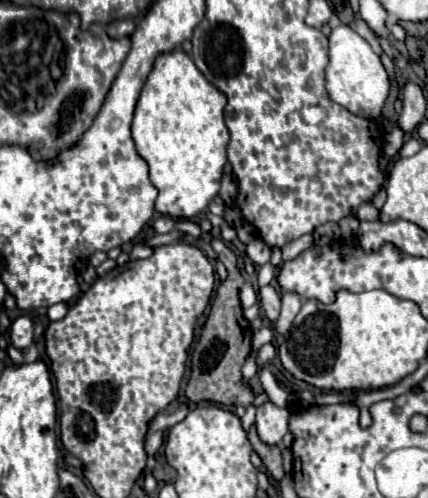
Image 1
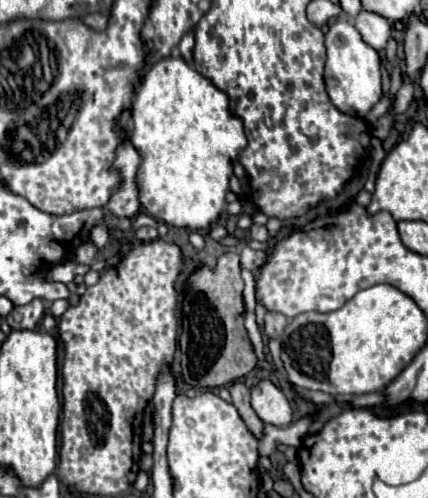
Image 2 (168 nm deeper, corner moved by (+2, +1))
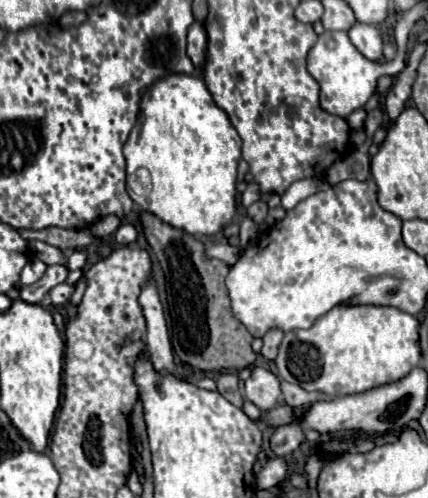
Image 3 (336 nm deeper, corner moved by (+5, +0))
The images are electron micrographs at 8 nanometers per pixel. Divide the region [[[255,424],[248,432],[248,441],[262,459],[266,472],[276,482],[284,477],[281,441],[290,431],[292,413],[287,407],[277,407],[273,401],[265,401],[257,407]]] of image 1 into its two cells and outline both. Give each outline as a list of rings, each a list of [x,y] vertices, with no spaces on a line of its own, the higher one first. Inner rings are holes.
[[[271,400],[265,401],[256,410],[254,425],[259,438],[268,445],[281,445],[284,435],[290,431],[289,422],[292,413],[287,407],[277,407]]]
[[[252,425],[248,432],[248,441],[251,442],[253,450],[262,459],[266,472],[276,482],[282,482],[284,477],[283,457],[281,445],[268,445],[259,438],[256,425]]]

